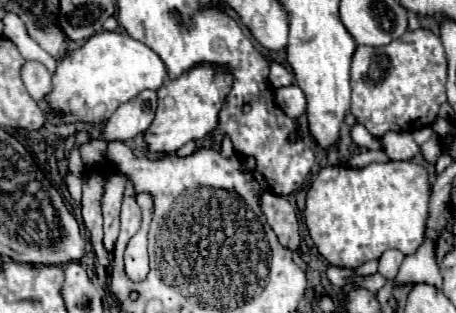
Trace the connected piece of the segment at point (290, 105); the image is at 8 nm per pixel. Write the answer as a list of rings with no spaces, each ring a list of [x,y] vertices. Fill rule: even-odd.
[[[290,85],[290,87],[276,89],[276,91],[278,91],[276,101],[284,109],[284,113],[290,119],[300,119],[304,115],[304,107],[306,107],[306,97],[304,97],[302,89],[298,85]]]

